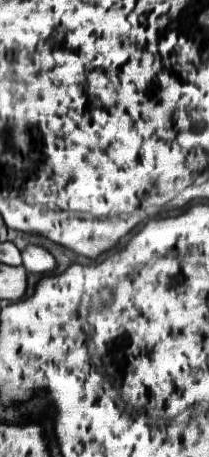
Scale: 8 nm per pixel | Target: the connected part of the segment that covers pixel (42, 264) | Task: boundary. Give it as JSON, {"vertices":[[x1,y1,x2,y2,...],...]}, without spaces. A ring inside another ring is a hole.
{"vertices":[[29,245,29,247,23,251,23,267,25,267,29,273,47,275,47,273,53,273,53,271,57,269,57,261,55,261,55,257,53,257,47,249]]}

